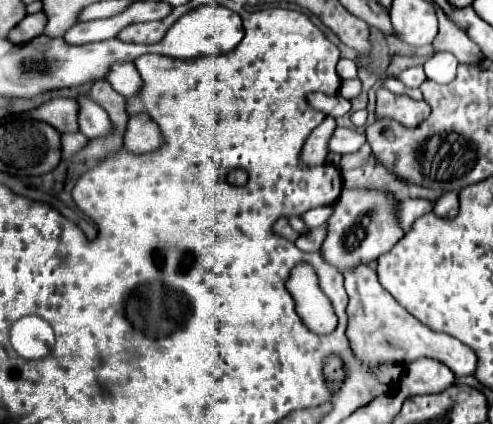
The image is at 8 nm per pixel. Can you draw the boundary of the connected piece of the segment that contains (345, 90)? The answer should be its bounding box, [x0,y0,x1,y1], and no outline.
[340,79,360,97]

